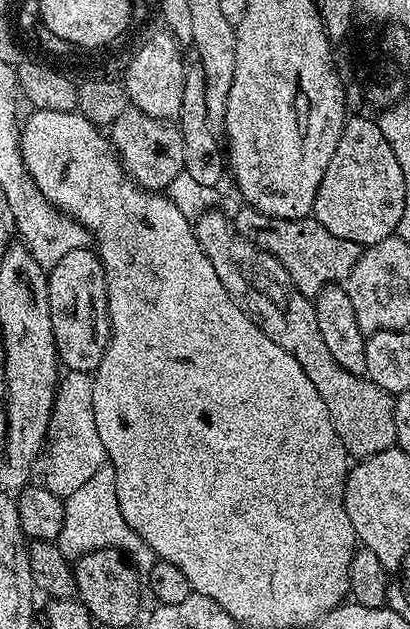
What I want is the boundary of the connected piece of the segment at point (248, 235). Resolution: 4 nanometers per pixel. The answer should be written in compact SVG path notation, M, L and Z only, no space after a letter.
M248 205L232 216L233 227L247 241L271 253L289 274L289 281L306 299L312 301L327 285L348 279L351 269L359 261L362 246L355 241L343 241L335 233L327 233L323 225L312 217L303 219L276 219Z

